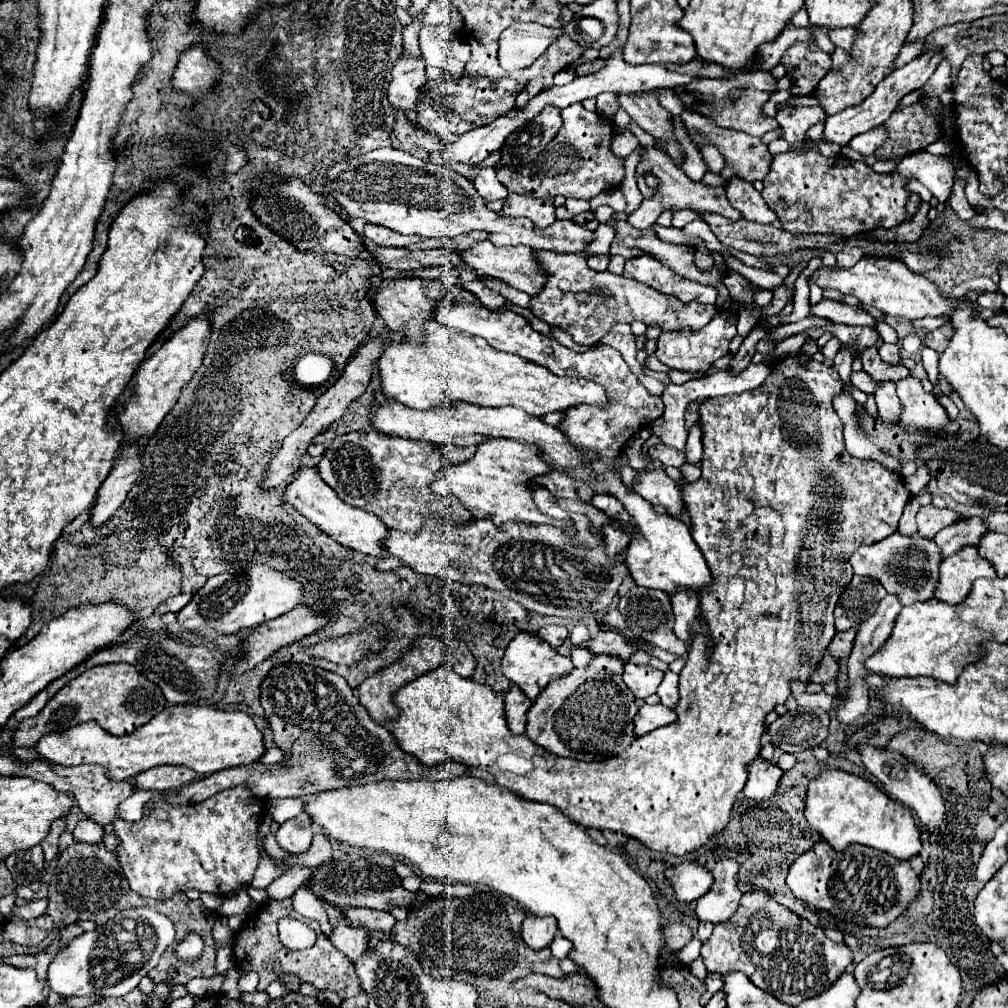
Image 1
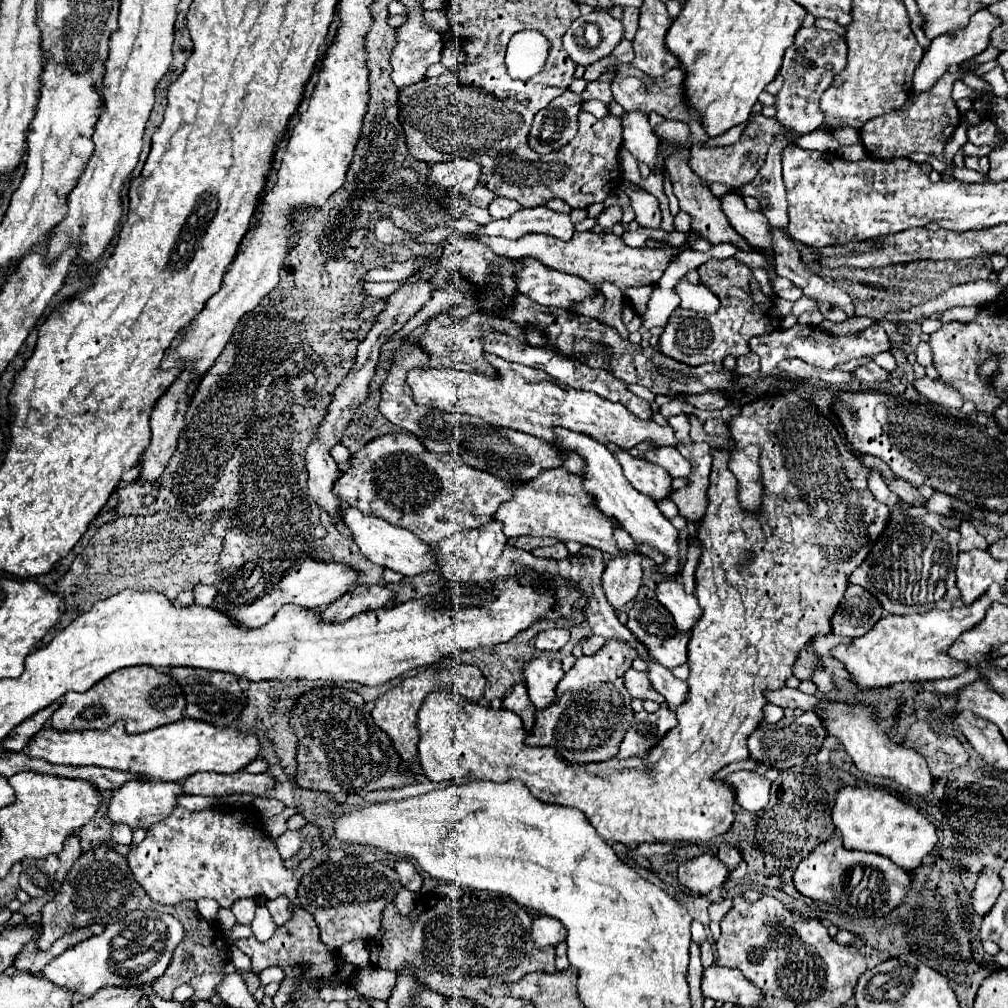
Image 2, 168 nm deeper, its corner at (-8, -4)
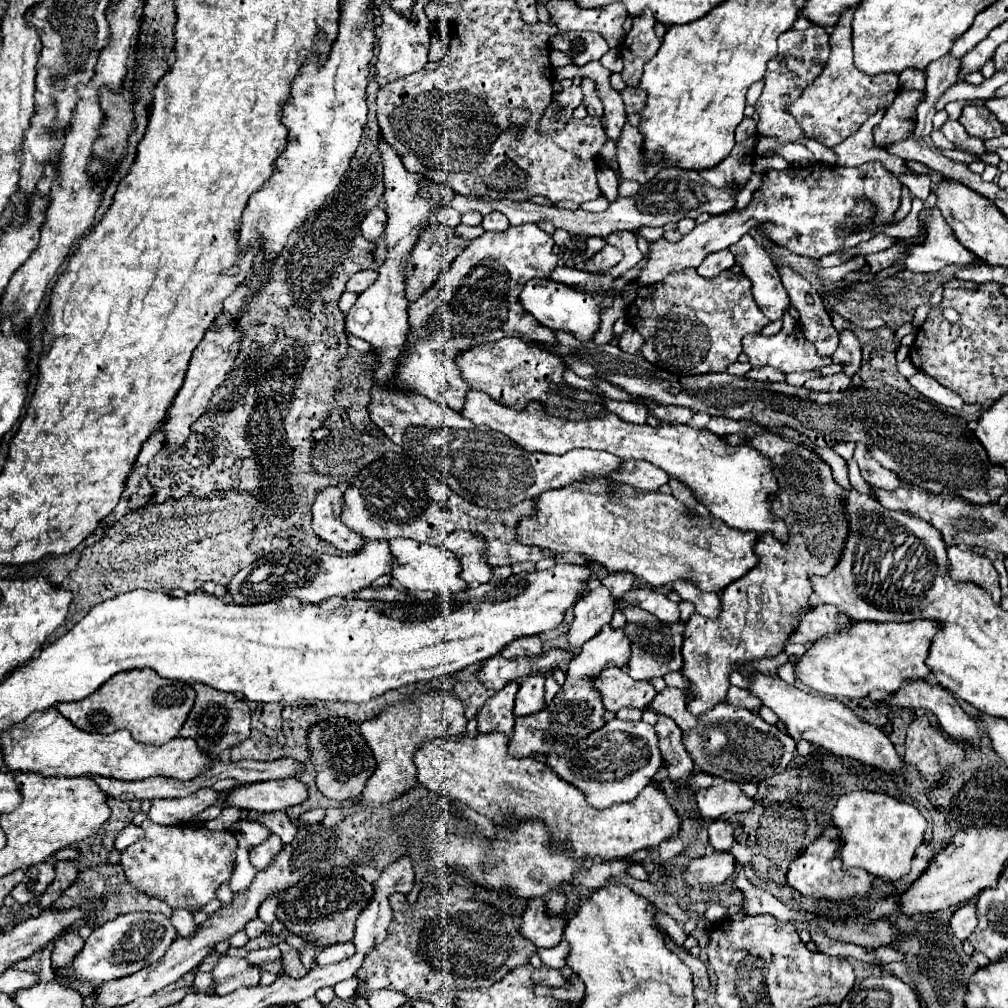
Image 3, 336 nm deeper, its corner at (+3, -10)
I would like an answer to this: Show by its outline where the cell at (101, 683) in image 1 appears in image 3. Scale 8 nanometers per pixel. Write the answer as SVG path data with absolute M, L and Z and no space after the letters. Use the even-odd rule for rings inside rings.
M152 668L128 670L112 676L108 684L96 690L82 702L58 704L62 716L66 716L76 728L96 732L96 734L112 734L116 730L130 730L132 738L144 744L166 744L178 736L188 712L194 704L194 688L188 682L160 678Z

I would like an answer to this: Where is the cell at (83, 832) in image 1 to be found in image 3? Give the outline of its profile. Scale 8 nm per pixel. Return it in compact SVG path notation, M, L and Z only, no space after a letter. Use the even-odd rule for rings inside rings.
M134 824L126 826L126 828L118 834L118 838L116 838L116 850L128 848L132 842L140 840L140 836L144 836L144 830L142 830L140 826L134 826Z

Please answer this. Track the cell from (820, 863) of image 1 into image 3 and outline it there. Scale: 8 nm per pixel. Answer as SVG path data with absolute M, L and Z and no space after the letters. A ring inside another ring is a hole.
M820 836L818 840L810 842L806 850L790 864L786 874L788 884L804 896L814 898L832 898L832 900L848 900L868 896L872 888L872 878L862 868L840 868L840 858L834 858L834 846L841 845L840 840L831 840Z

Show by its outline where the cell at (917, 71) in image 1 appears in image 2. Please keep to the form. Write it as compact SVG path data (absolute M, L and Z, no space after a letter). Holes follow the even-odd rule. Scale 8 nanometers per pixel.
M983 8L971 16L971 22L963 30L959 30L959 34L949 34L947 38L935 38L931 42L931 48L925 52L925 56L921 58L921 62L913 74L913 86L911 86L913 94L923 94L923 90L931 90L931 86L935 86L935 82L949 70L949 66L961 64L961 62L969 60L971 56L979 54L981 50L985 50L989 44L991 30L999 24L1001 24L1001 20L995 18L987 8Z

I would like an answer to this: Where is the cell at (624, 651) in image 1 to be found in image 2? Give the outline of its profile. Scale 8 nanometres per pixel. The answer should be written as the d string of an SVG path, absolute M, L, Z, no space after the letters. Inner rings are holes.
M589 636L587 640L585 640L585 644L583 644L583 654L595 654L599 648L603 648L605 646L605 638L603 636Z

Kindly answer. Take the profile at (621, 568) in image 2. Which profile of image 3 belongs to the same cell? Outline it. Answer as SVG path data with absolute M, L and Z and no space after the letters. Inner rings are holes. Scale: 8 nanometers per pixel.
M604 586L588 592L582 600L578 600L574 606L574 620L568 630L568 646L572 650L582 648L602 630L604 624L610 624L614 608L616 600Z

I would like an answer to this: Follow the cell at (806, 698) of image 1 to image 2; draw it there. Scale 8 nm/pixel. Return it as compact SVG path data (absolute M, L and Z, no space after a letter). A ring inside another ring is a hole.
M781 688L775 692L767 692L767 700L771 704L777 704L781 708L801 708L801 710L815 710L815 706L819 706L819 702L823 700L819 694L803 694L801 690L793 690L793 688Z

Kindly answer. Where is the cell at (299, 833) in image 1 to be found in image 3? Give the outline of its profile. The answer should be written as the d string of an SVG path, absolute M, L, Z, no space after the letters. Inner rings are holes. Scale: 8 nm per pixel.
M270 834L262 844L254 846L248 854L250 854L250 864L256 868L256 870L264 870L272 858L276 856L276 852L282 850L282 840L276 836L276 834Z

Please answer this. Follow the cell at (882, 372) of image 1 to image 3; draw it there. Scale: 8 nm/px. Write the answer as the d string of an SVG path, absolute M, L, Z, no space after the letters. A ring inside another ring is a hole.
M815 370L806 371L806 372L796 372L786 374L786 382L792 386L800 387L804 385L804 382L808 379L815 377L820 377L820 374Z

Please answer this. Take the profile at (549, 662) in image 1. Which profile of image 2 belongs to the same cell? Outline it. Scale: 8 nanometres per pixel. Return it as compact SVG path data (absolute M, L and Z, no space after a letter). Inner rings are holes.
M549 652L521 662L521 676L529 690L529 698L539 710L551 704L555 698L555 688L563 674L565 672L561 668L561 662Z

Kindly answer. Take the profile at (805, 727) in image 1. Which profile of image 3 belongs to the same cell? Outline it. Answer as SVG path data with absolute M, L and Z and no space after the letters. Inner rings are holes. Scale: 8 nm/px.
M664 688L662 692L658 692L658 696L654 696L652 704L648 704L648 710L652 710L654 714L668 716L680 726L682 744L686 752L690 754L694 766L706 774L720 776L738 784L760 782L784 772L784 768L796 754L796 742L784 730L766 724L758 714L752 714L746 708L732 708L724 702L716 704L716 708L700 716L692 716L686 704L688 690Z

